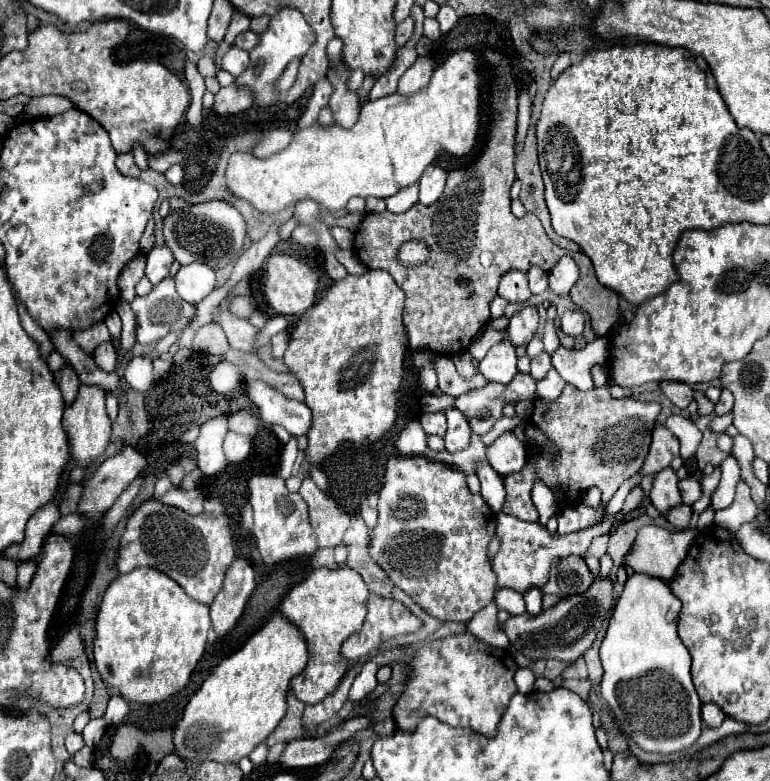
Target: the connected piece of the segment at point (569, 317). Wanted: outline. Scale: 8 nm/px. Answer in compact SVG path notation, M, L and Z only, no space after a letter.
M573 310L573 312L565 312L561 316L561 330L569 336L579 336L585 328L585 316L583 312L579 310Z

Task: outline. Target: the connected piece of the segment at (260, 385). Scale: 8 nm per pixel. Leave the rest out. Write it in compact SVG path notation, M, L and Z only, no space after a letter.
M249 380L247 396L259 408L259 416L265 424L279 424L291 436L307 434L311 428L311 408L305 402L283 396L277 388L271 388L263 380Z

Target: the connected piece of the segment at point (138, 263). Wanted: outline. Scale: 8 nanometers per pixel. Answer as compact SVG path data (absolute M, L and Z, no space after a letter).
M135 256L121 272L119 276L119 288L121 288L121 300L125 302L133 302L135 300L135 284L143 278L145 270L145 258L143 256Z

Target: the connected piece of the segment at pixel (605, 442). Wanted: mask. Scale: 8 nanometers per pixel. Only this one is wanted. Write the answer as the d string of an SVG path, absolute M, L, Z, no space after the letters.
M569 384L565 386L563 394L553 402L535 400L531 422L559 446L561 456L557 464L551 464L547 452L539 450L535 460L535 472L533 464L525 464L521 472L505 476L503 482L507 488L507 500L503 510L521 520L537 522L539 514L531 502L531 486L535 478L541 478L549 488L559 484L569 502L579 500L579 496L589 486L599 486L605 502L609 502L617 488L623 484L623 480L641 470L651 444L653 424L657 424L659 412L659 402L639 402L631 396L611 398L607 388L593 388L589 392L581 392Z

